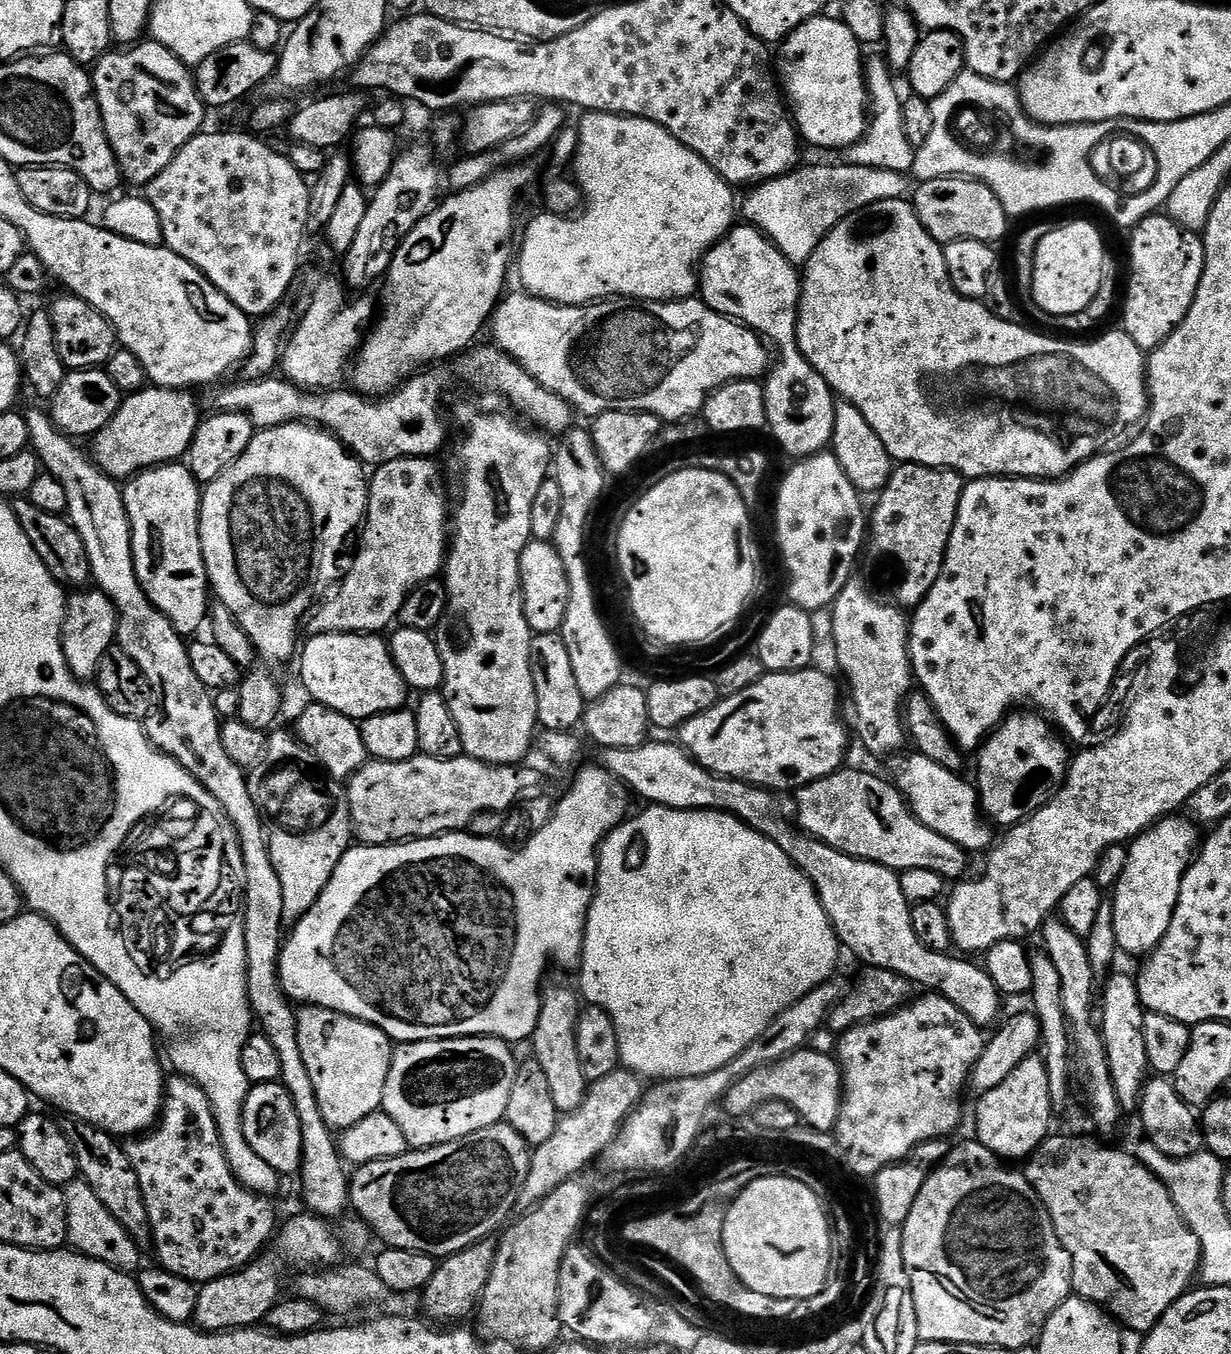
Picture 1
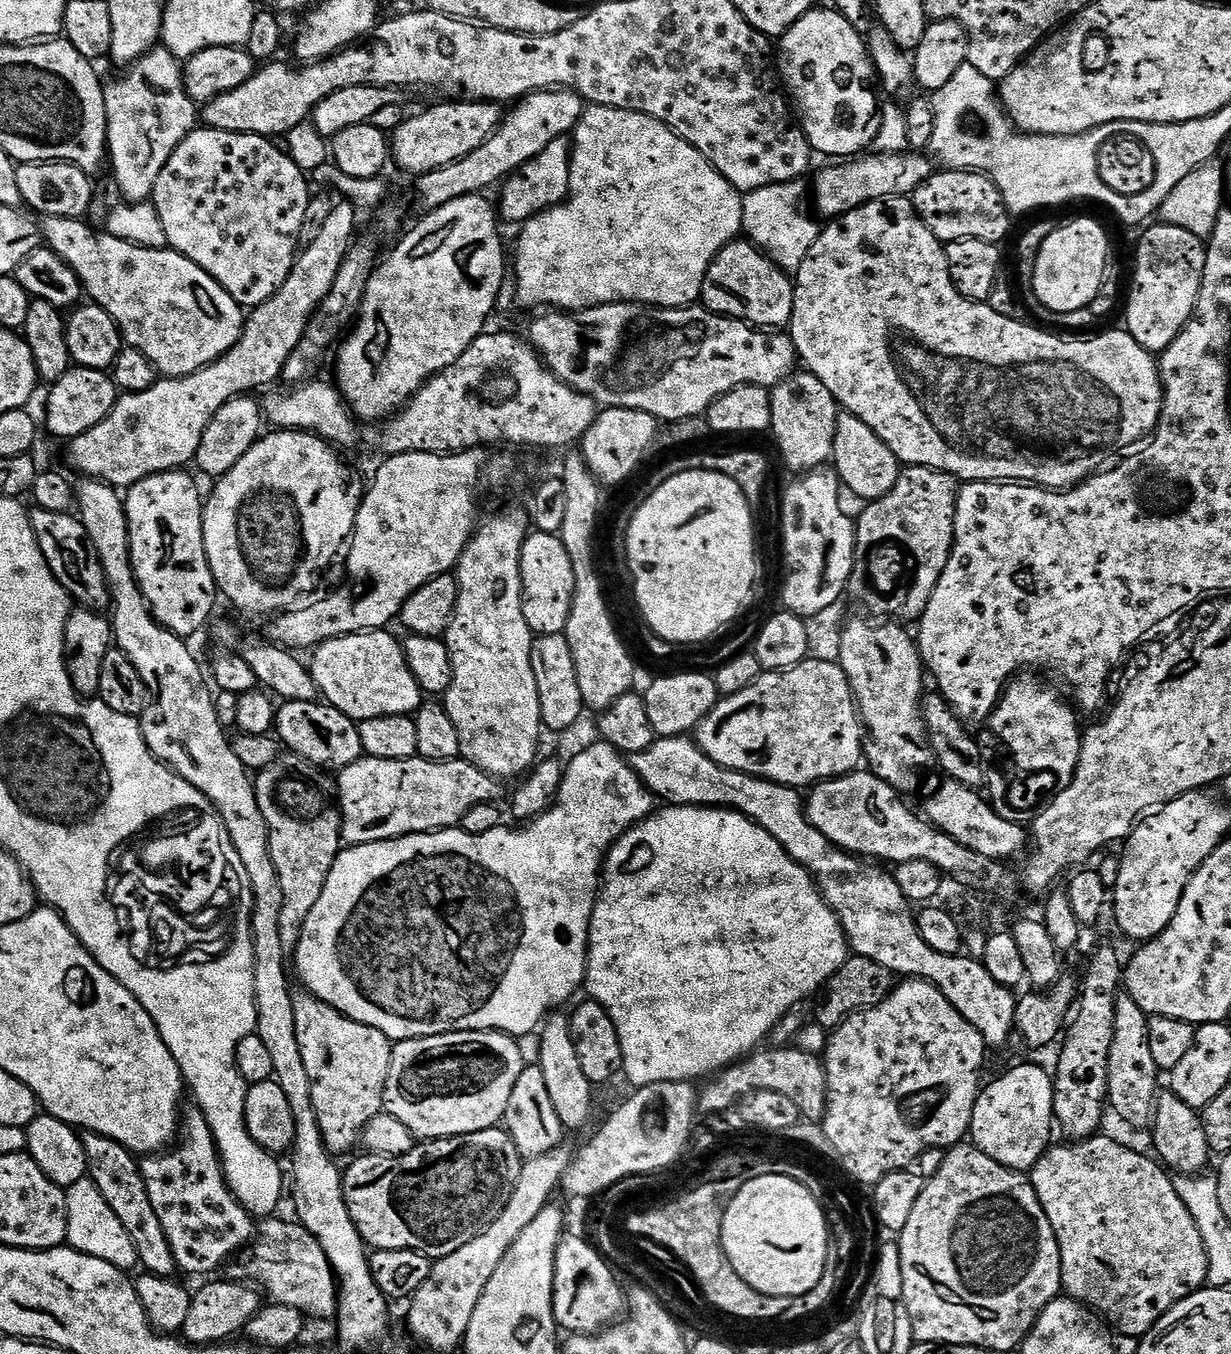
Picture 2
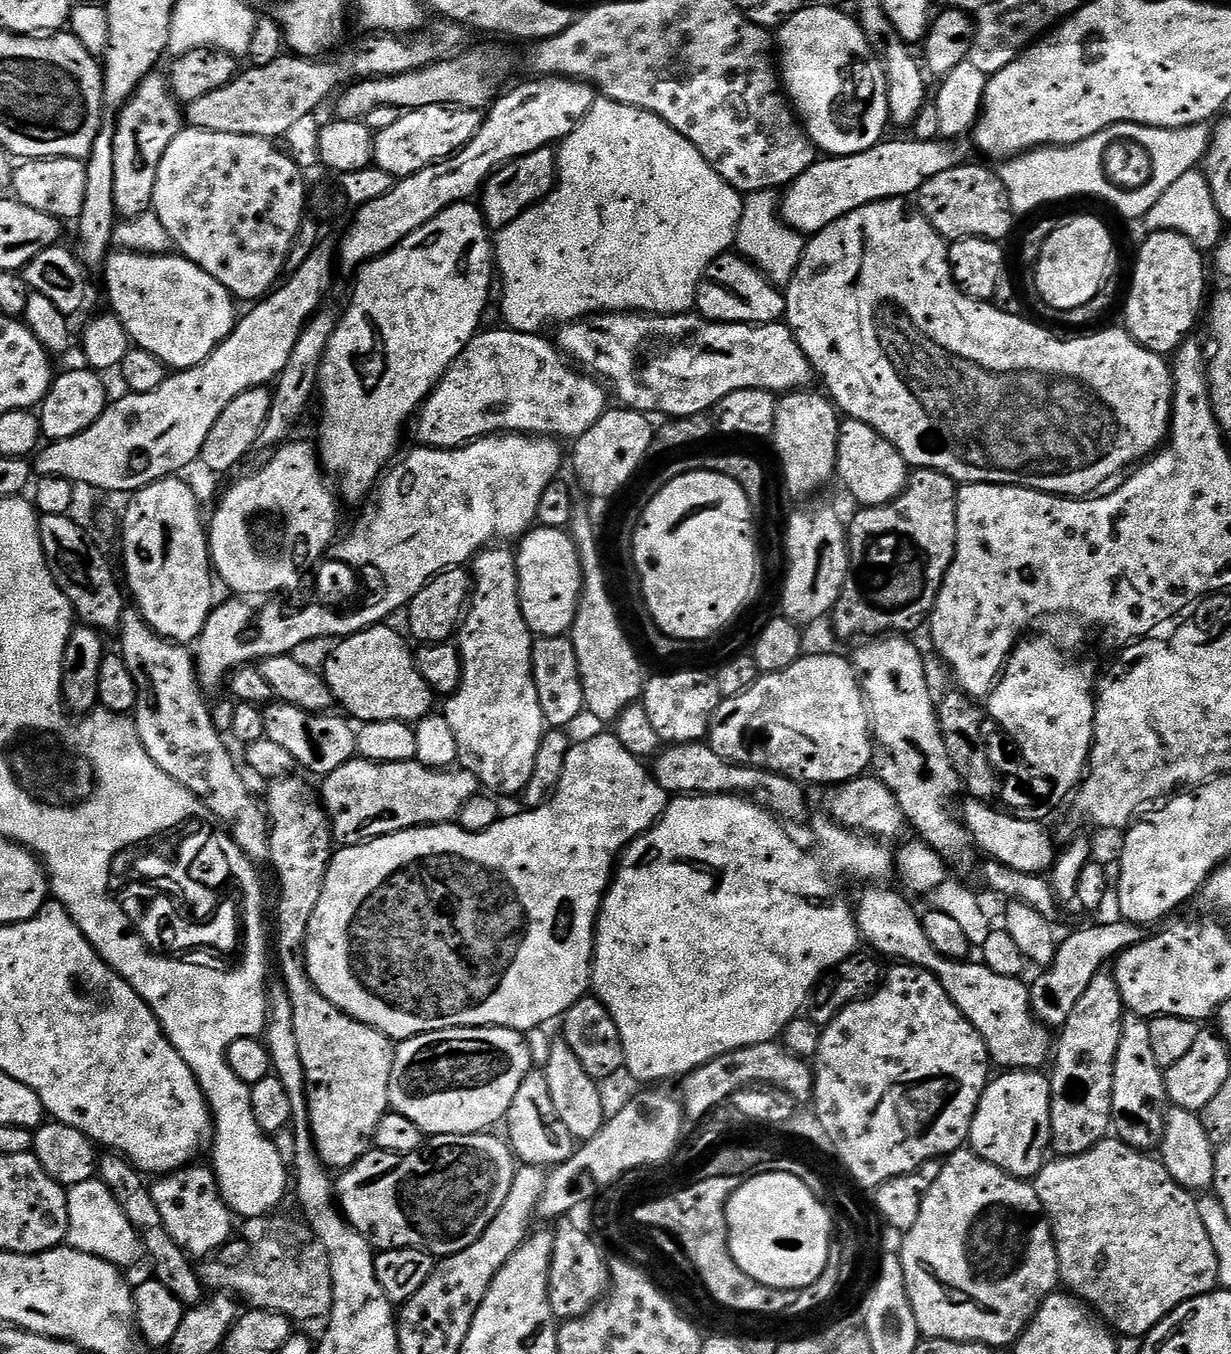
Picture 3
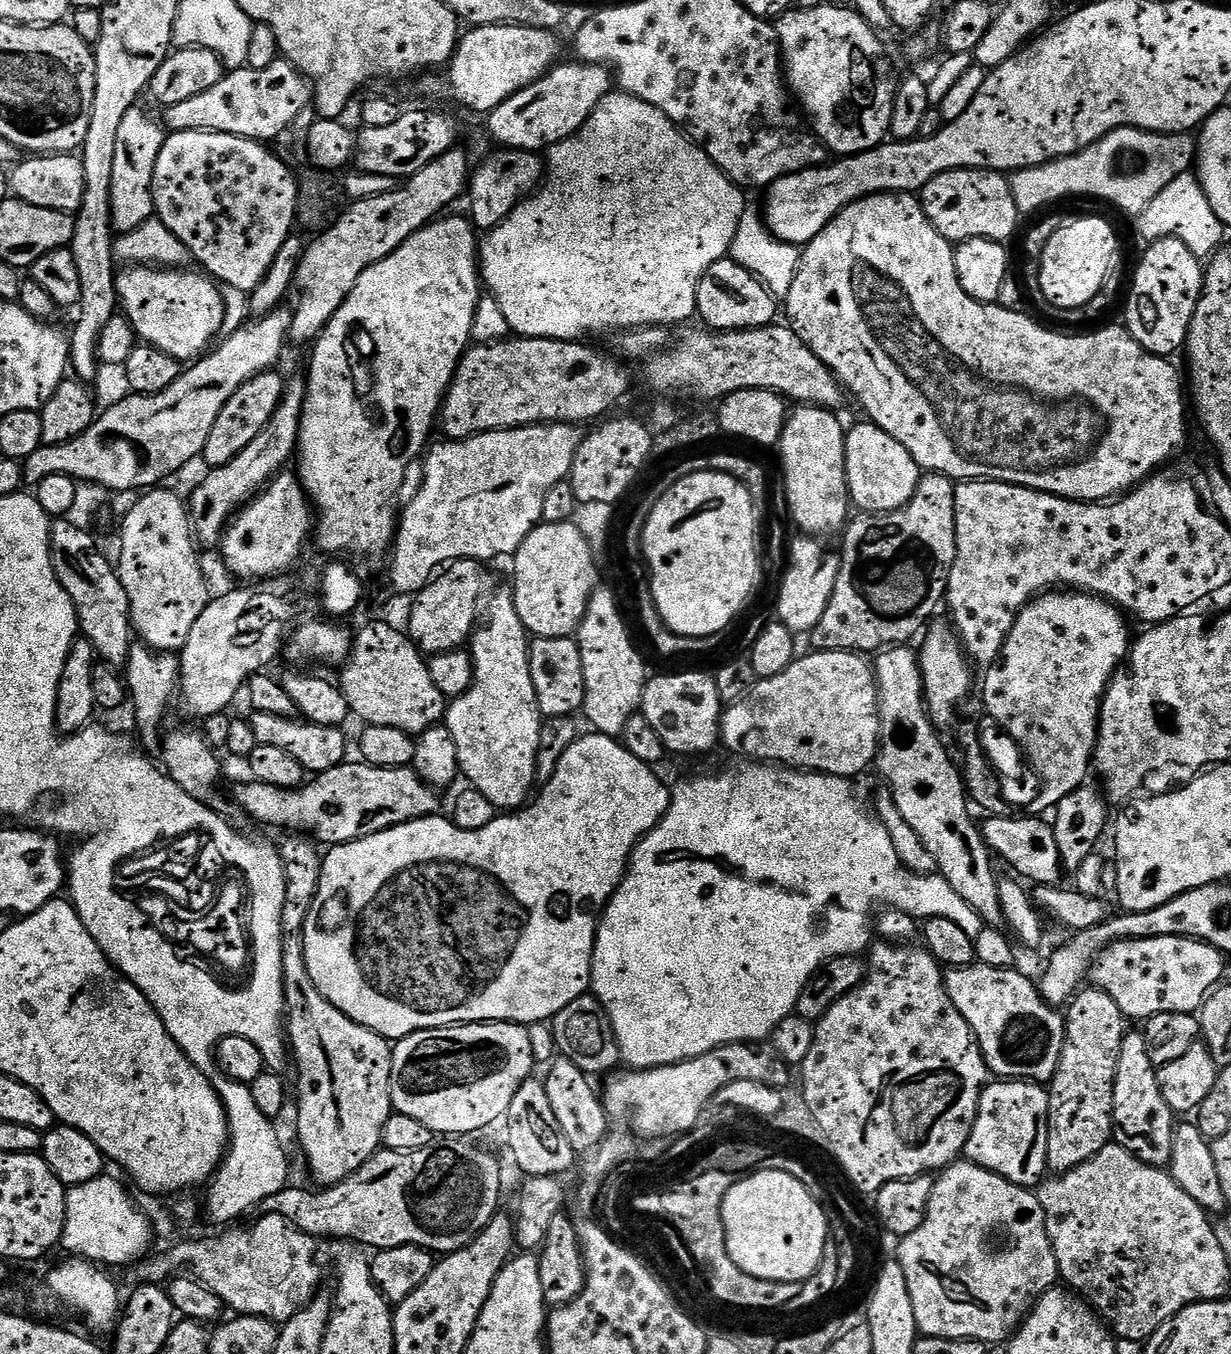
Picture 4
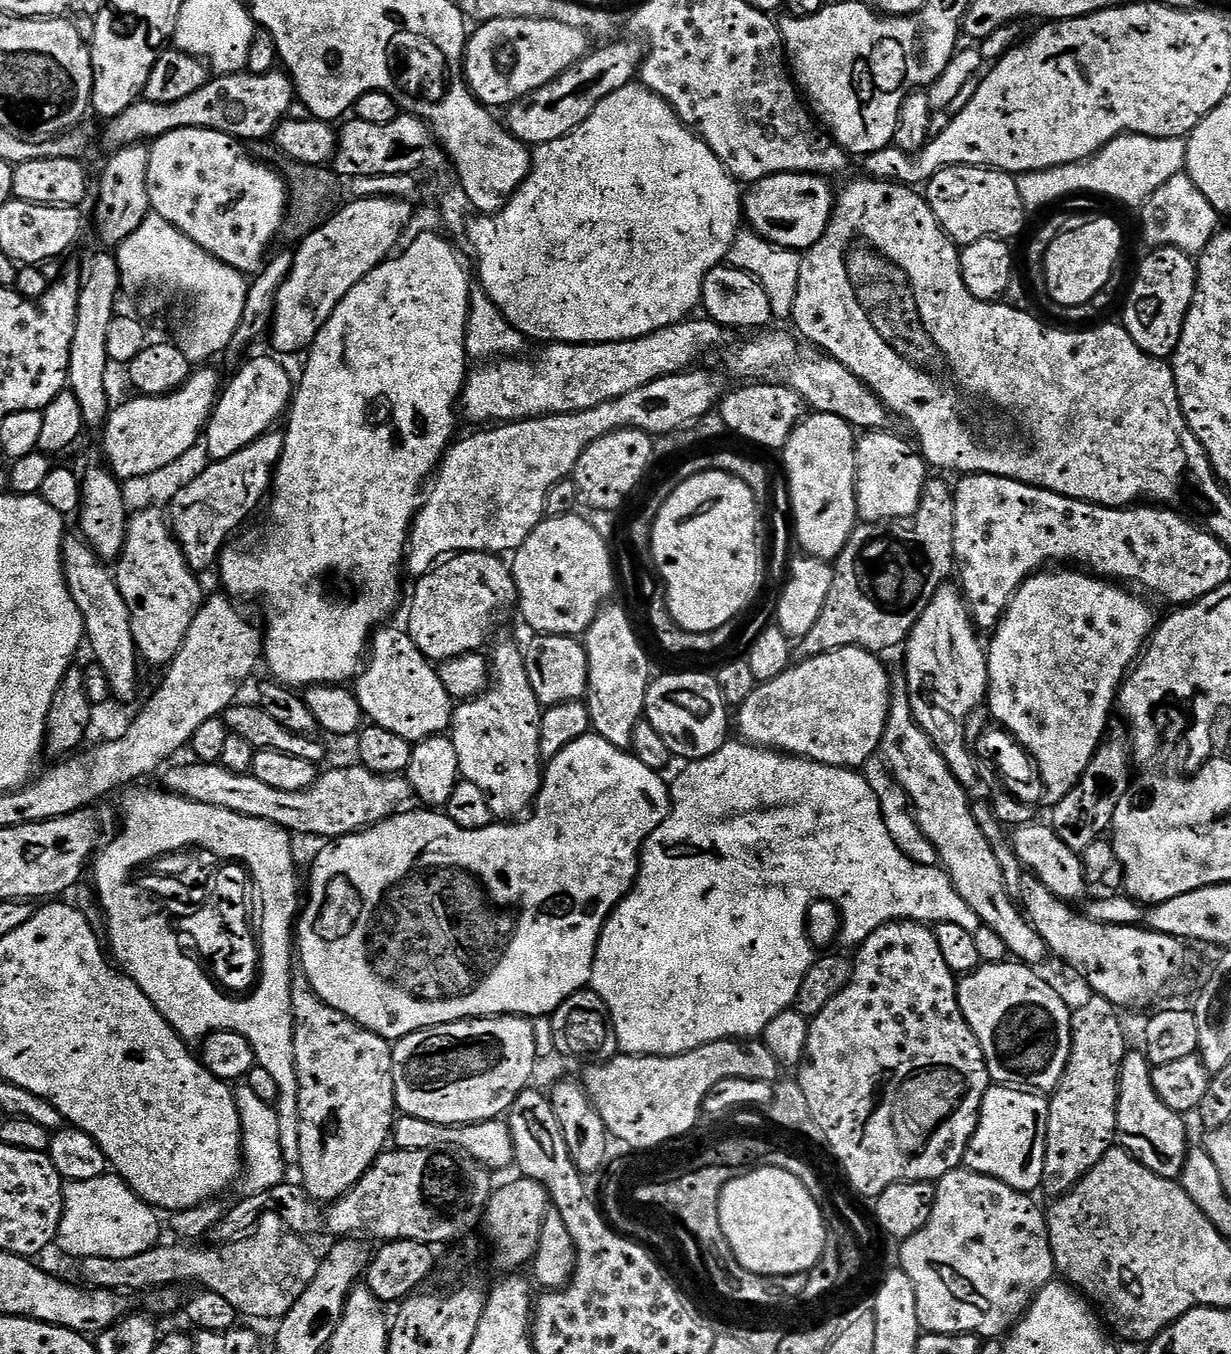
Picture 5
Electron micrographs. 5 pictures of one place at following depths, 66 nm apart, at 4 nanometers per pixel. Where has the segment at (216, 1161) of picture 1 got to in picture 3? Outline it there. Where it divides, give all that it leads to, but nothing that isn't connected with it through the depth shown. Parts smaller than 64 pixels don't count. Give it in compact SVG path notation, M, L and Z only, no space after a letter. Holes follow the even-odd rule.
M193 1162L187 1168L169 1172L153 1179L150 1184L154 1204L162 1218L162 1226L185 1255L196 1262L215 1257L234 1236L234 1217L218 1190L216 1174L207 1163L200 1163Z

